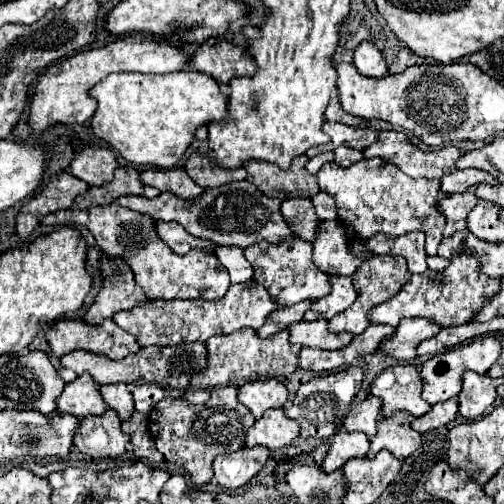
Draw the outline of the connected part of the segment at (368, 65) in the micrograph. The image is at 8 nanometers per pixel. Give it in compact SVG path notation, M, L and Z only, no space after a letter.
M361 42L353 52L353 64L363 76L383 78L387 76L387 64L373 42Z

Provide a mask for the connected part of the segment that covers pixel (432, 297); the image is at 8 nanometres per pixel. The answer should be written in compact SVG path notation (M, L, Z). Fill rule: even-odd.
M461 252L453 256L453 262L443 272L425 270L421 274L413 274L411 280L381 306L375 306L369 312L371 324L389 324L397 326L401 318L427 318L437 322L441 328L459 326L473 318L473 314L499 290L501 280L493 280L479 272L481 264L469 252Z

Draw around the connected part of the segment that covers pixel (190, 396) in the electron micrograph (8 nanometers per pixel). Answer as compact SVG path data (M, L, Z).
M195 390L195 391L187 391L183 399L190 404L205 404L208 402L209 398L211 397L211 391L209 390Z

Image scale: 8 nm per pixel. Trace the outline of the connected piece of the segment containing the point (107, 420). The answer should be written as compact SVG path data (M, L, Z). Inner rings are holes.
M115 410L101 416L85 416L75 434L75 448L93 458L115 458L125 452L129 434L121 430L121 420Z

